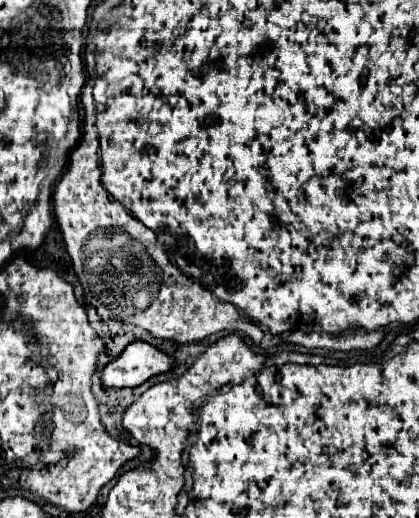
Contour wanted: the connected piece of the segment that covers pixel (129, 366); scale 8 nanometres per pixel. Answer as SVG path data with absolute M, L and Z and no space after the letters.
M133 342L119 358L105 366L101 378L105 388L135 388L151 376L169 372L173 366L175 360L159 348L147 342Z

